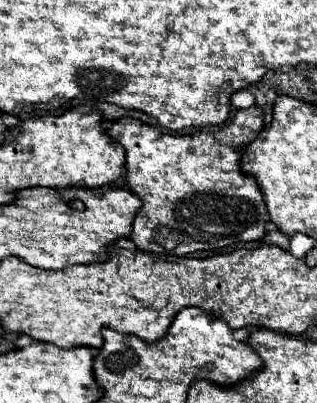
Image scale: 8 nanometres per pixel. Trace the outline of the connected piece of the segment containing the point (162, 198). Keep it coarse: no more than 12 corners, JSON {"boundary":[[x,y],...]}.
{"boundary":[[262,110],[221,130],[124,146],[142,200],[130,240],[186,256],[262,240],[270,216],[240,170]]}

